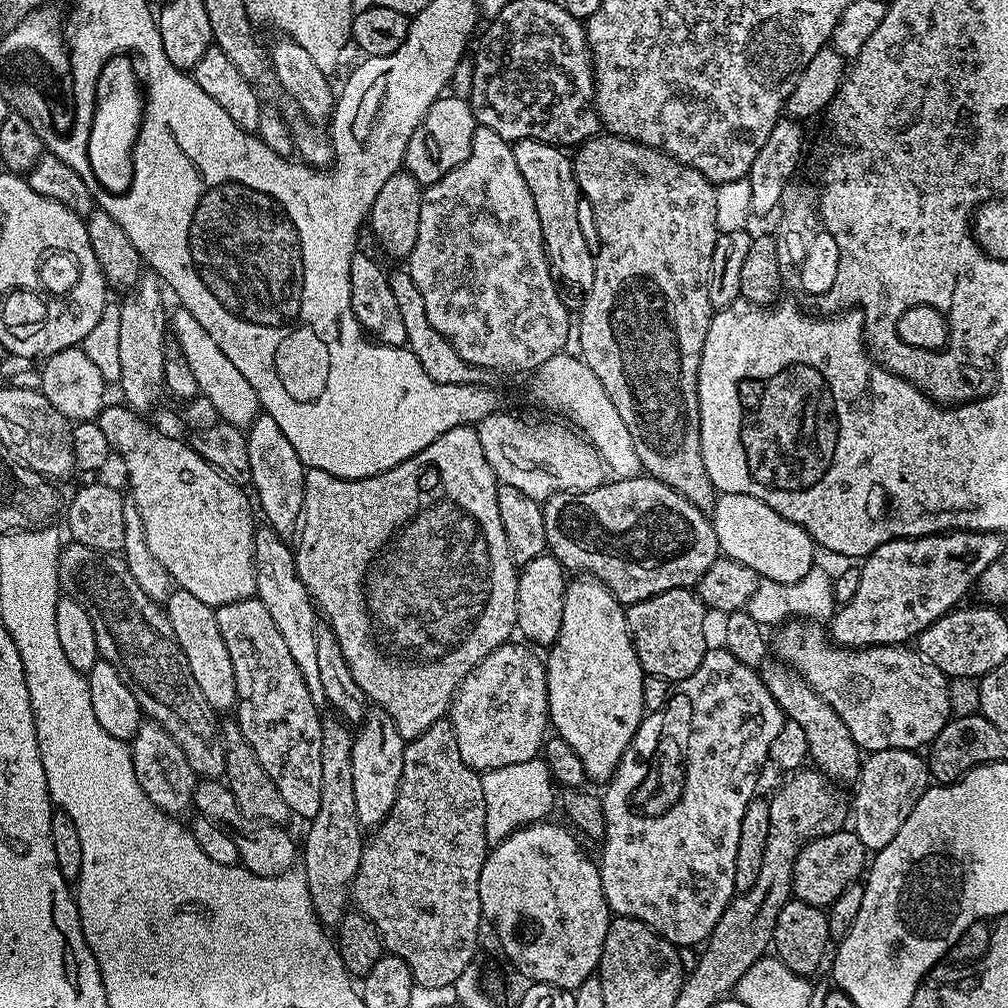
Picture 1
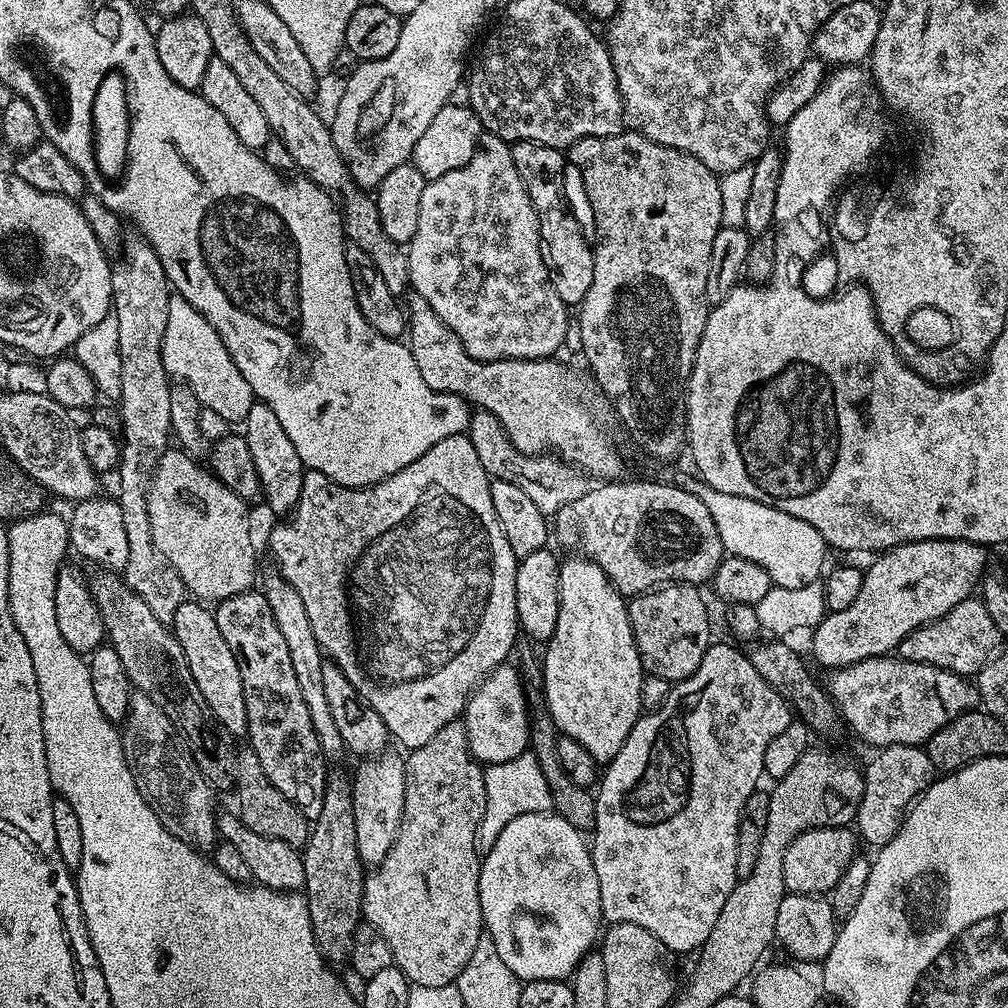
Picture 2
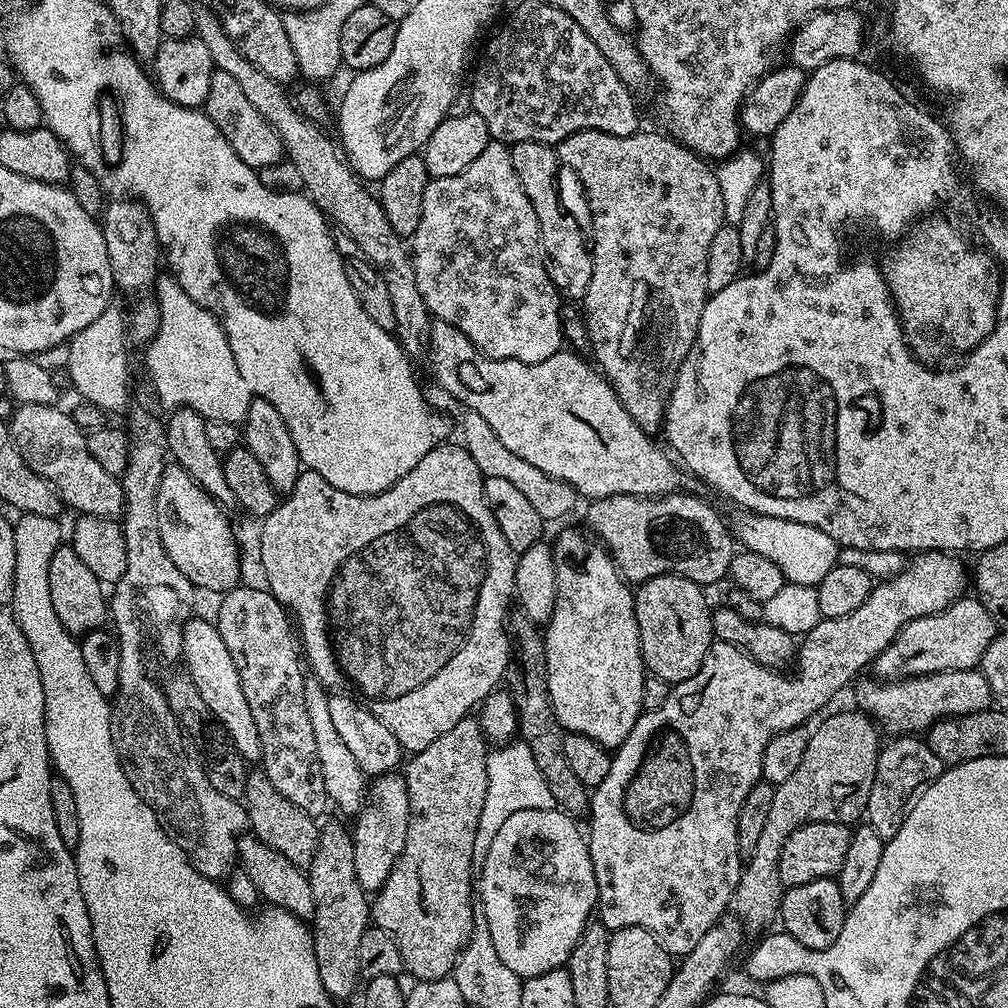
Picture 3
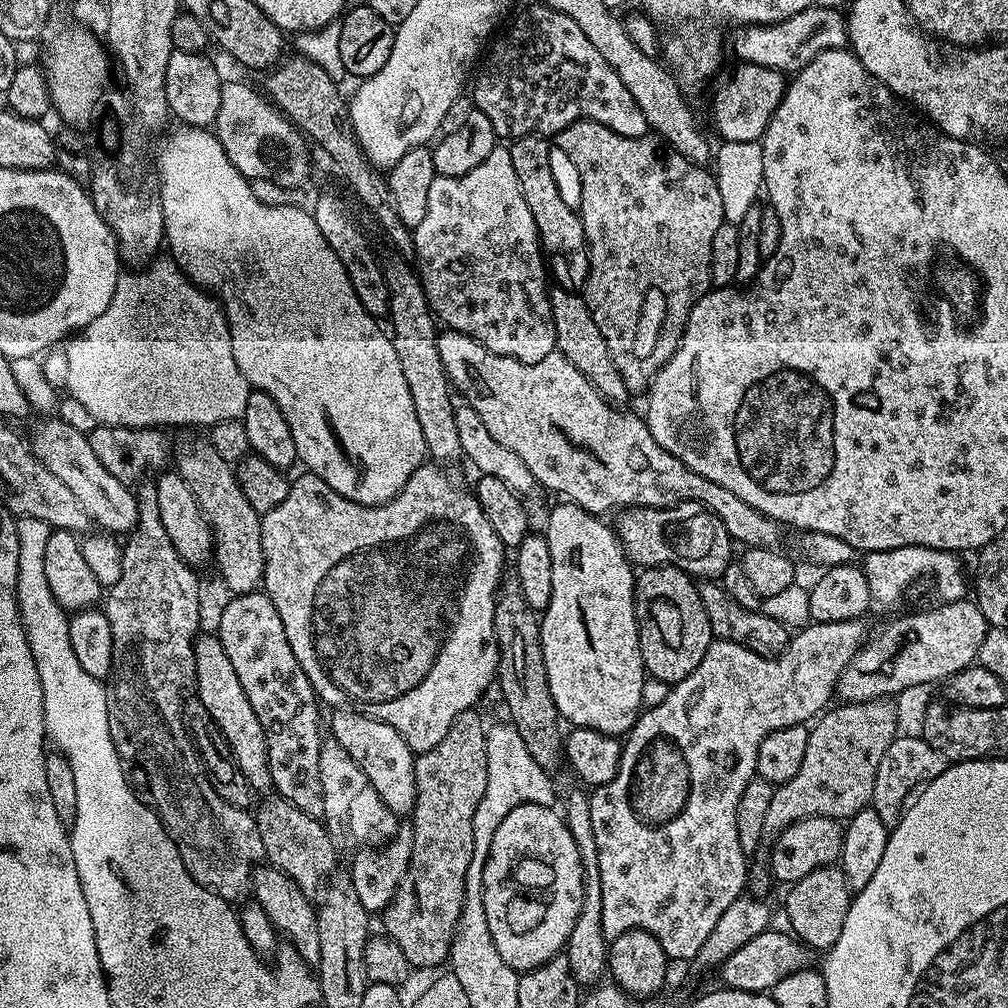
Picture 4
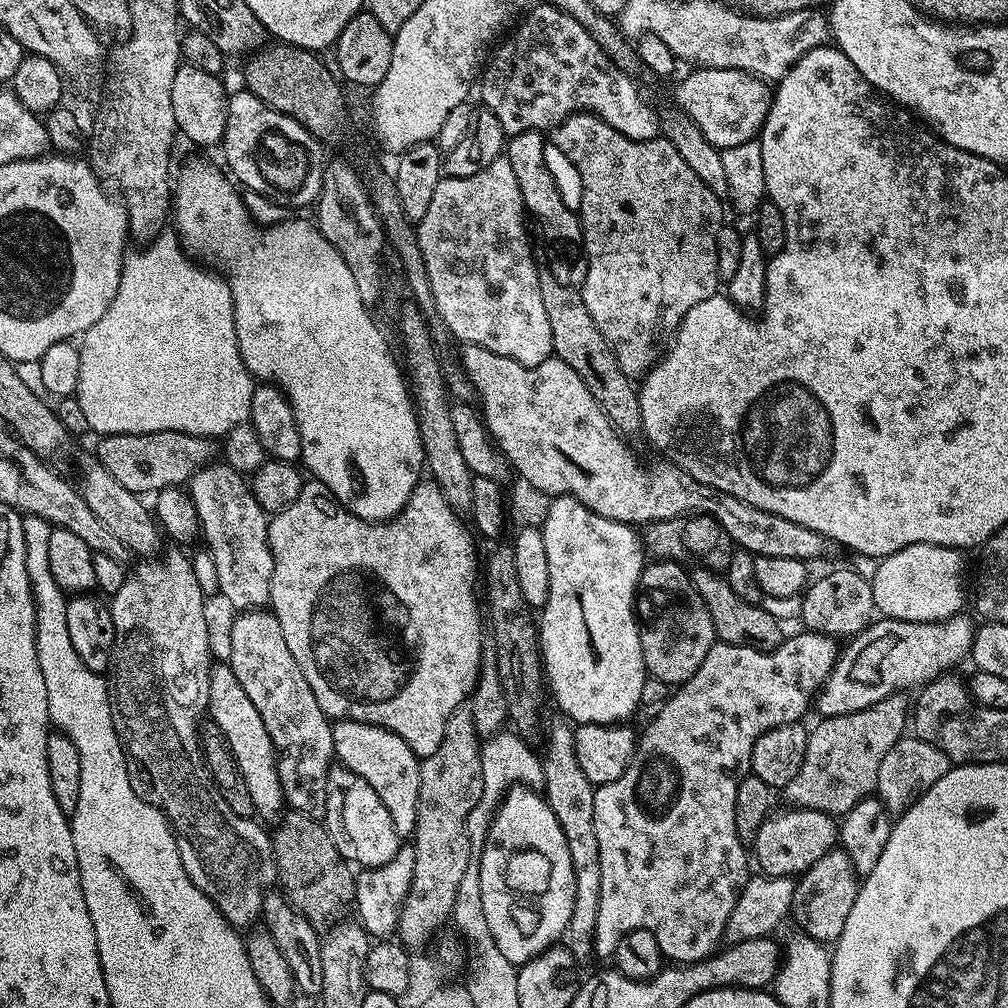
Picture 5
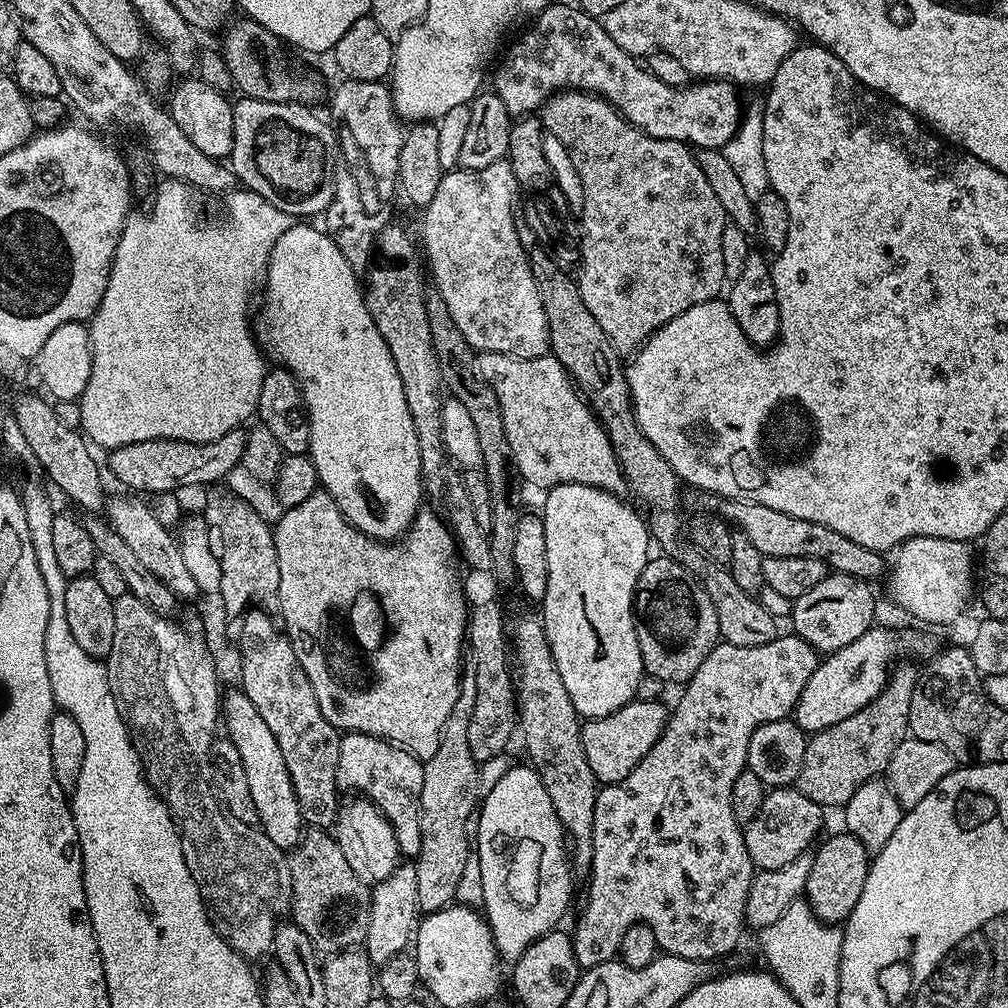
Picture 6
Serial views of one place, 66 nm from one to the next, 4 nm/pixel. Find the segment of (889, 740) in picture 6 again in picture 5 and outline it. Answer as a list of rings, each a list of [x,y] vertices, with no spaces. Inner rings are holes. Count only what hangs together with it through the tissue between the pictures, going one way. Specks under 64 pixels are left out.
[[[896,692],[893,696],[882,698],[882,702],[874,702],[874,706],[866,706],[866,710],[821,719],[821,724],[808,733],[806,758],[802,758],[802,767],[782,789],[782,796],[789,800],[787,803],[840,818],[858,806],[858,802],[873,795],[882,758],[890,754],[909,727],[910,700],[906,697],[904,692]]]

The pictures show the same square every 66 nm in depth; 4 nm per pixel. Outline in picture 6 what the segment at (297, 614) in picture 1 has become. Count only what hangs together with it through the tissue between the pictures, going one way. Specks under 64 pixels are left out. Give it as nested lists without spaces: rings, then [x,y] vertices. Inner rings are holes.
[[[348,798],[339,805],[334,825],[334,835],[338,846],[342,850],[342,855],[346,858],[346,863],[350,865],[350,870],[358,874],[362,883],[374,886],[400,867],[402,863],[402,853],[398,846],[398,838],[394,834],[394,826],[378,810],[378,806],[367,798]]]

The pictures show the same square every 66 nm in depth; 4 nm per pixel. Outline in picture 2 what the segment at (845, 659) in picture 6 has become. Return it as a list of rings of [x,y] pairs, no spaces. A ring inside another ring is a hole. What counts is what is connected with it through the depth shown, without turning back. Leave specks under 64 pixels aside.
[[[969,598],[954,606],[954,610],[942,618],[923,624],[905,640],[901,640],[898,655],[902,660],[933,664],[965,678],[972,678],[992,659],[1001,644],[1000,631],[994,618],[990,618],[990,610],[986,610],[983,599]]]

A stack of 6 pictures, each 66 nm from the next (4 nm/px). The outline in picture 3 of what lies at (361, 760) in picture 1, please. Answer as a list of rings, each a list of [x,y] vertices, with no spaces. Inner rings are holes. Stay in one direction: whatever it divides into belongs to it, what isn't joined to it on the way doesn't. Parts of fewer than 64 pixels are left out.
[[[394,771],[388,772],[385,776],[375,777],[367,789],[366,803],[355,817],[356,828],[354,827],[352,832],[354,870],[365,892],[379,892],[386,878],[390,878],[390,870],[394,870],[406,846],[406,834],[411,817],[408,787],[403,775],[399,771]]]

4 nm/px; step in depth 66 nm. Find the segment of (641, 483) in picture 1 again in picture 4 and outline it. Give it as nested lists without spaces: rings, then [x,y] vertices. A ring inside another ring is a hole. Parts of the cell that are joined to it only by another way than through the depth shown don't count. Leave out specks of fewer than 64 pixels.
[[[682,502],[669,508],[625,508],[619,513],[618,535],[633,565],[645,568],[661,568],[670,566],[680,568],[693,578],[723,577],[728,565],[733,563],[732,535],[722,526],[722,522],[706,506],[694,502]]]

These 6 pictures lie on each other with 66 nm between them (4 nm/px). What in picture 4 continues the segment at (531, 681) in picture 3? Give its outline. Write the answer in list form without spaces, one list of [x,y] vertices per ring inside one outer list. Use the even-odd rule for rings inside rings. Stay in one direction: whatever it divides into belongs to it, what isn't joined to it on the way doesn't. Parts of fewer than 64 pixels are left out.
[[[515,570],[505,571],[500,590],[496,593],[496,613],[494,614],[496,641],[500,647],[500,664],[496,667],[498,688],[504,695],[504,704],[508,707],[507,719],[518,730],[526,749],[542,770],[556,774],[565,767],[564,738],[565,725],[554,698],[550,694],[550,682],[546,674],[546,662],[542,654],[540,637],[540,616],[537,609],[526,602],[522,586],[518,582]]]

